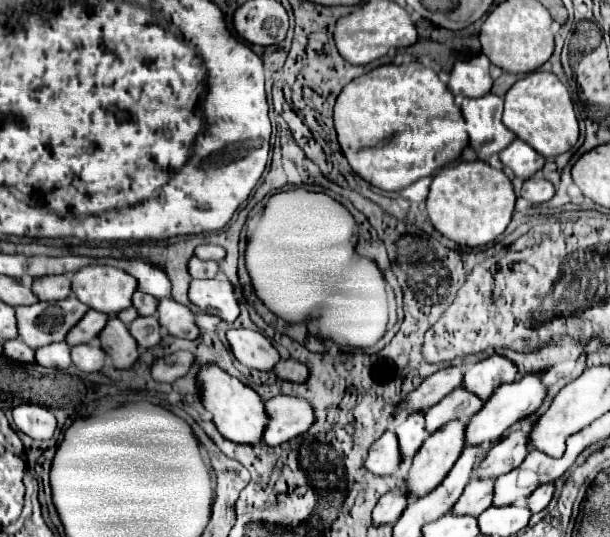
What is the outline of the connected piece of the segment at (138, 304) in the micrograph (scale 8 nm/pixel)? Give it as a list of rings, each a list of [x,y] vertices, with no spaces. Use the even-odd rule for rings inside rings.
[[[135,292],[131,302],[133,302],[133,308],[139,312],[139,316],[155,316],[155,312],[157,312],[157,300],[149,294]]]

